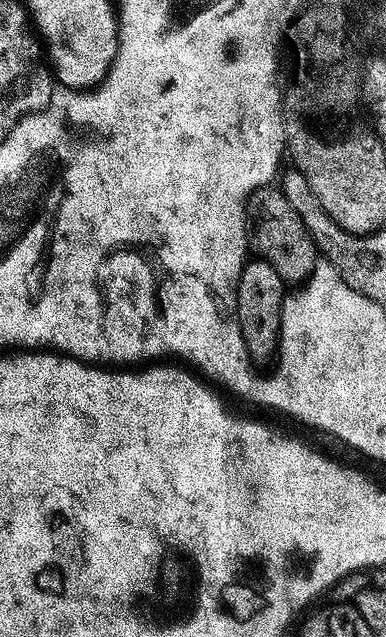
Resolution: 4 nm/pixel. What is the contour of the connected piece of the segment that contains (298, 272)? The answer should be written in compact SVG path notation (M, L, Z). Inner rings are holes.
M279 187L255 188L246 201L246 220L250 225L250 244L261 260L270 262L289 285L296 286L308 279L318 263L316 244L310 238L302 218L292 209Z

